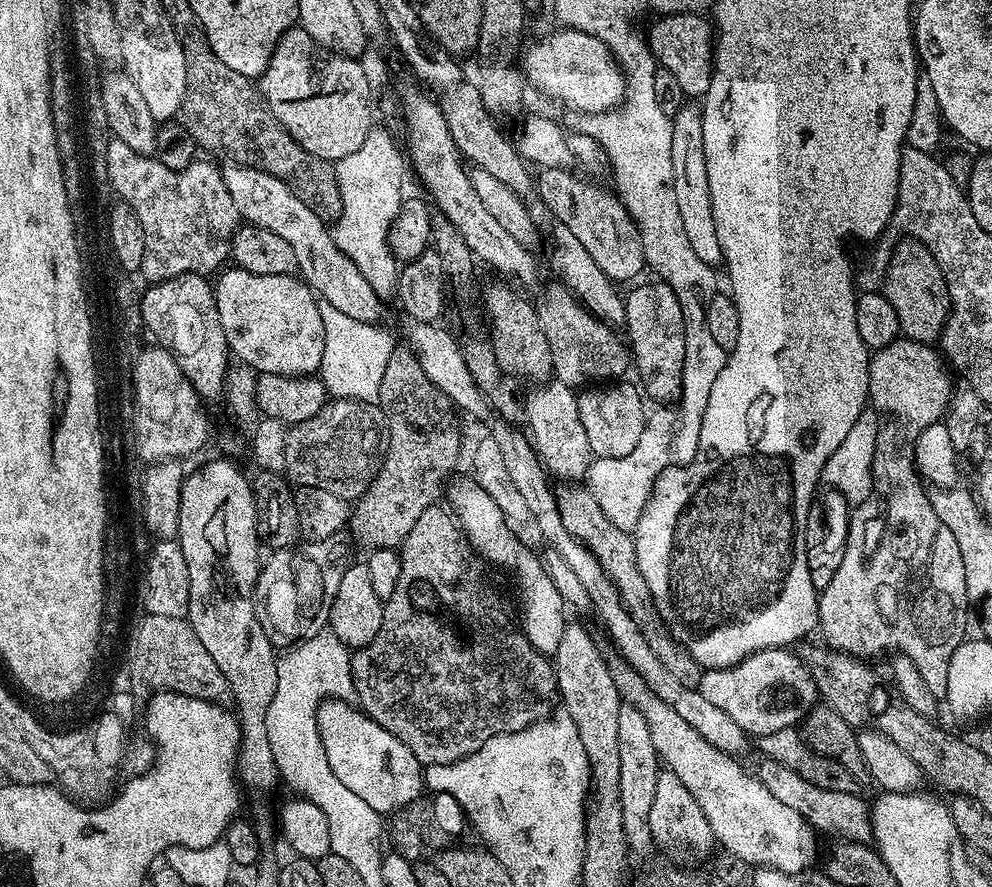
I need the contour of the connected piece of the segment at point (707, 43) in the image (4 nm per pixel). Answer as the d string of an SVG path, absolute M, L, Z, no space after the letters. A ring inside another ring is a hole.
M676 12L673 14L664 14L652 24L652 29L647 29L646 39L648 47L652 49L652 53L656 56L656 63L661 68L670 70L670 74L674 74L674 78L678 78L685 97L703 98L710 90L710 82L712 81L712 57L714 55L714 28L711 23L704 21L703 15L696 12Z

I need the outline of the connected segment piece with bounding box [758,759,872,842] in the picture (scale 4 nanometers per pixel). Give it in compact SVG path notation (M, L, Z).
M763 759L760 762L758 779L778 798L778 802L790 806L790 810L798 810L802 818L816 829L817 833L828 836L836 836L840 840L858 840L868 842L872 840L872 813L869 801L863 800L856 792L839 792L838 790L826 790L806 782L806 778L798 778L794 770L786 770L778 762Z

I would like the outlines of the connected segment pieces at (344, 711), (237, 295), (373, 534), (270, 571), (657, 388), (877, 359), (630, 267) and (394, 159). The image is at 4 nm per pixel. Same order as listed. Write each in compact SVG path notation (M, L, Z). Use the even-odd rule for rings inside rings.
M335 698L322 701L316 711L316 725L322 738L322 750L326 750L326 762L330 770L334 770L334 778L338 778L338 782L342 782L342 786L347 786L353 794L358 794L358 798L366 802L369 813L396 814L422 796L426 788L426 776L419 758L412 753L410 746L406 746L406 742L398 742L390 730L378 726L378 722L370 719L355 703Z
M228 267L215 277L214 291L229 353L257 374L319 373L326 330L317 294L292 274L250 274L245 268Z
M396 346L390 354L378 403L388 423L386 447L376 477L350 512L350 533L364 550L399 549L414 522L422 518L422 510L433 507L439 501L436 499L445 495L446 481L460 460L458 409L427 378L409 347Z
M301 542L291 548L277 548L271 553L272 557L263 561L260 577L256 580L256 617L270 638L273 648L291 650L303 640L314 638L314 634L328 628L328 615L334 602L334 594L338 594L338 567L336 556L324 542Z
M653 282L637 283L632 293L624 296L624 323L628 328L626 343L630 349L630 360L634 372L640 375L639 387L649 401L657 400L660 406L679 401L682 394L682 362L686 358L686 334L682 306L670 286Z
M903 336L897 340L877 349L869 359L868 366L868 398L870 407L874 411L882 410L884 414L892 414L892 422L896 422L900 428L906 428L906 432L917 432L919 436L926 426L939 424L945 419L948 404L952 401L954 385L948 374L949 369L939 354L939 351L929 344L914 342Z
M546 168L538 176L538 196L540 192L541 202L552 211L551 219L557 224L566 226L566 230L570 230L570 234L574 234L574 238L578 238L578 242L582 242L586 254L590 254L590 258L594 258L594 262L598 262L602 274L606 274L613 282L632 279L635 281L637 279L635 276L640 271L645 271L646 268L638 226L632 221L632 215L624 209L624 203L621 202L620 197L609 189L608 193L606 189L599 188L596 184L599 183L567 168Z
M374 126L358 150L337 161L334 167L343 204L343 212L332 228L334 240L342 253L354 261L368 284L381 298L386 298L395 291L399 279L400 264L388 244L388 235L404 201L405 157L391 134Z

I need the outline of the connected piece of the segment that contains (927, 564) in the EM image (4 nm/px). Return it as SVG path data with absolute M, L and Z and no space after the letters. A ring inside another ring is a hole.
M896 512L892 520L900 524L896 532L886 531L884 515L874 514L870 518L860 520L860 515L851 513L842 566L830 578L830 586L826 586L818 596L818 632L825 636L827 647L845 652L857 658L869 658L884 652L887 648L897 648L899 655L907 656L914 666L918 666L918 674L926 682L930 694L937 698L948 695L948 675L950 674L950 658L954 658L954 650L966 639L964 631L968 628L968 607L970 601L966 594L966 586L970 578L966 574L966 566L962 566L962 554L958 550L958 542L954 542L954 534L950 534L950 526L938 518L936 512L928 512L928 536L932 536L932 548L912 548L912 536L920 536L920 532L912 532L912 516L904 516L904 512ZM896 616L896 624L891 620Z

